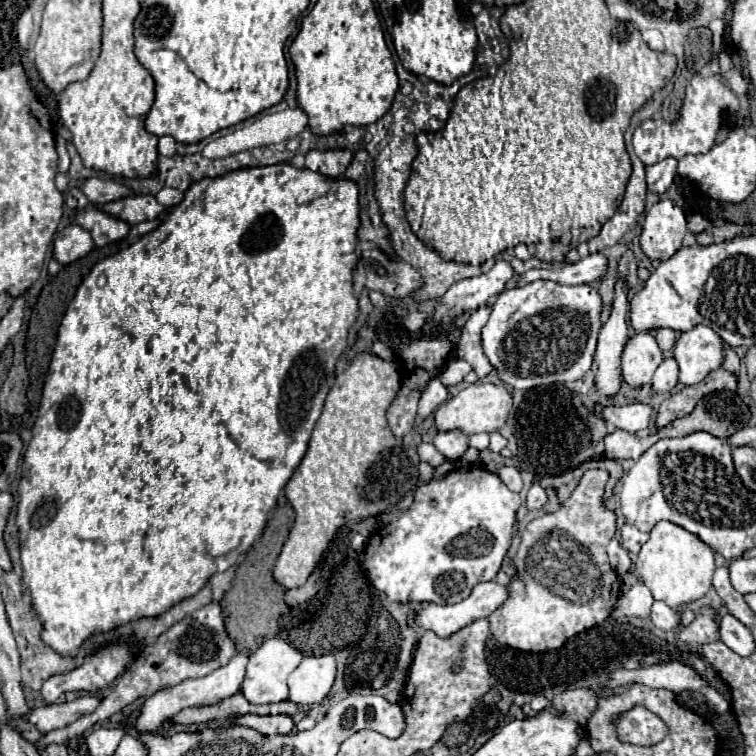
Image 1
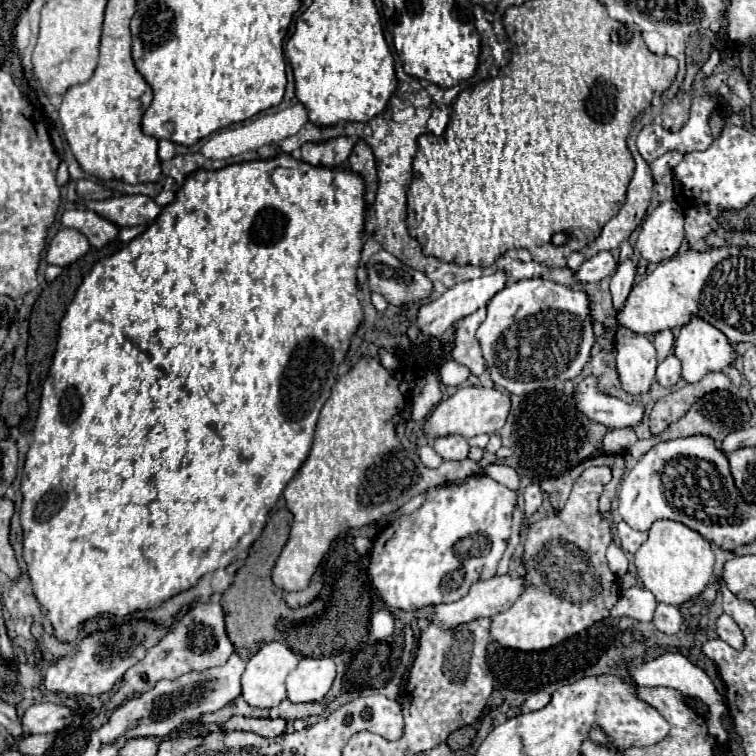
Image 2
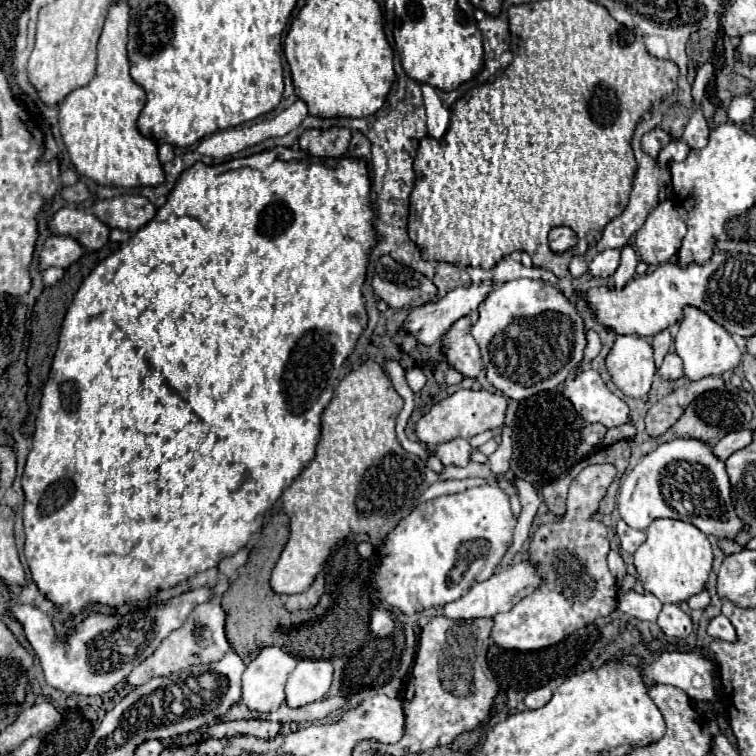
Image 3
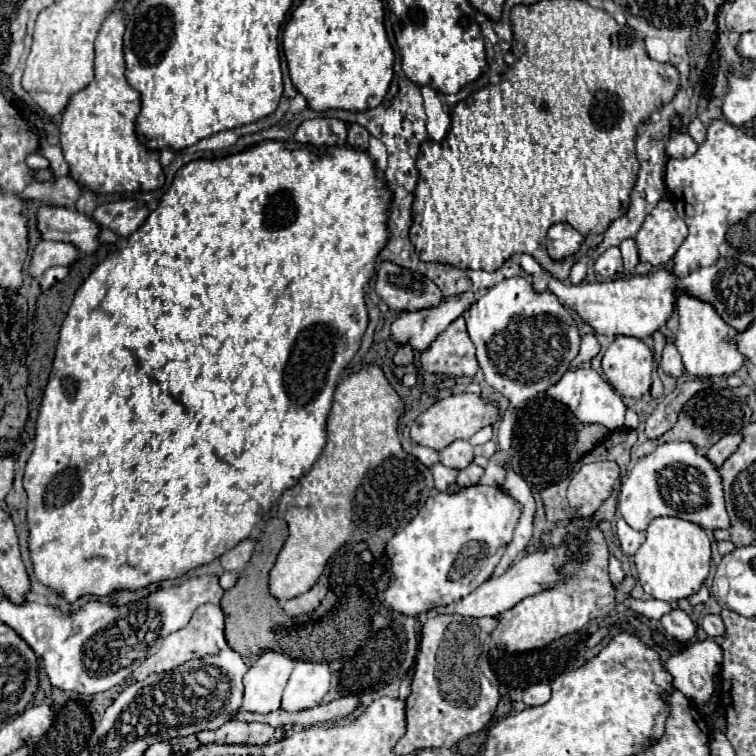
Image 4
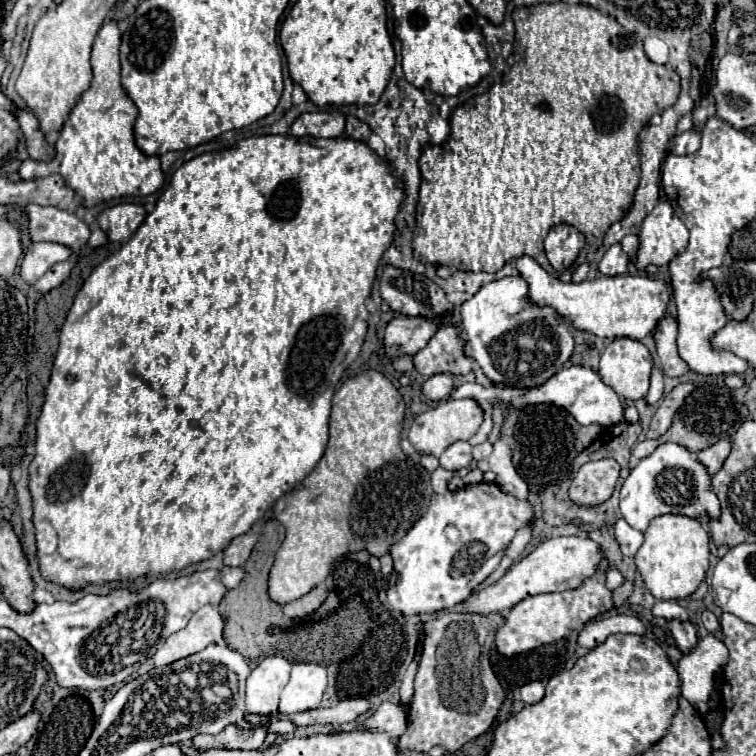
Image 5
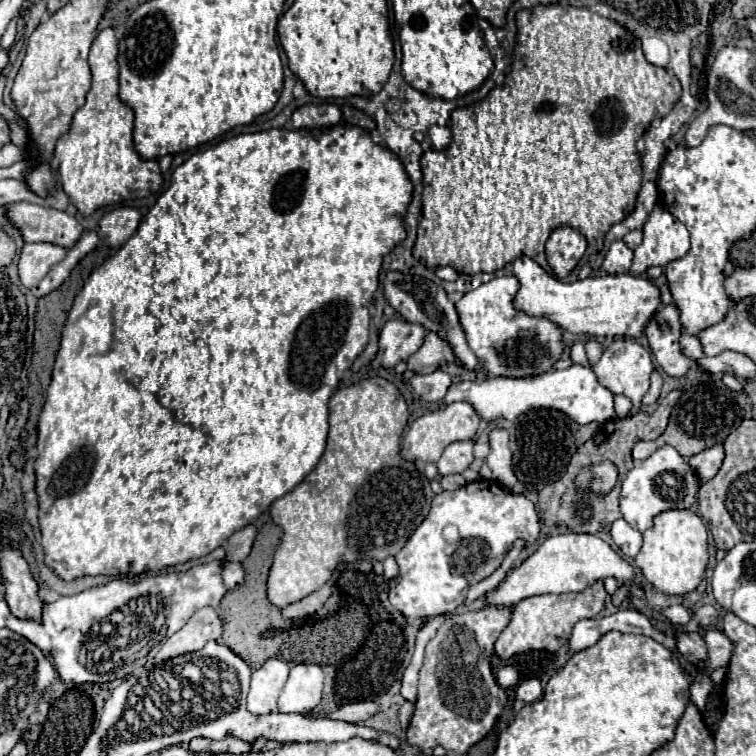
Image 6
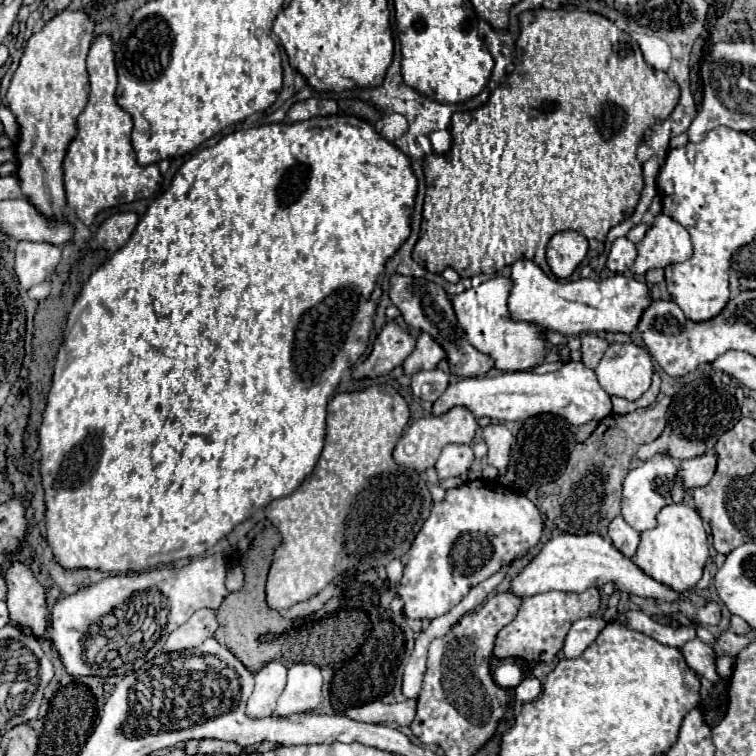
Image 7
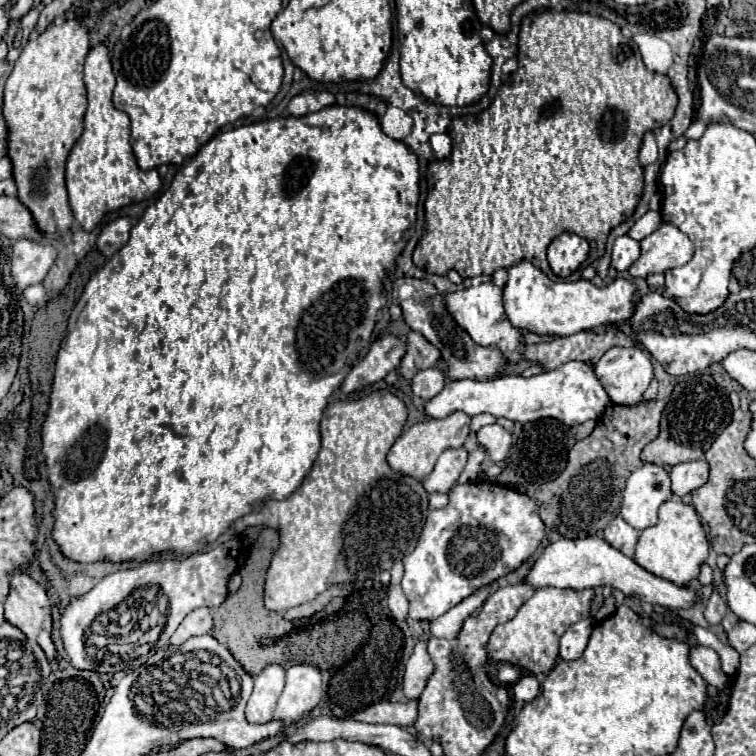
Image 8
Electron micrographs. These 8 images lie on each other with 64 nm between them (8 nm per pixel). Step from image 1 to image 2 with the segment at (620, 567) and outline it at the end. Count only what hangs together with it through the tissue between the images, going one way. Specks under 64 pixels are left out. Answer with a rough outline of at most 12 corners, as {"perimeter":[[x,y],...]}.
{"perimeter":[[612,542],[608,566],[622,578],[628,570],[624,552]]}

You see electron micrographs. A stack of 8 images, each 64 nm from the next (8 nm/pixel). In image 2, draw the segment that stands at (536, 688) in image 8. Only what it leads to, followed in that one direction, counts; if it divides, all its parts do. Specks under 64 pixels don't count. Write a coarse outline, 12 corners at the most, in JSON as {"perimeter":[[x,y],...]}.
{"perimeter":[[536,692],[526,700],[530,710],[540,710],[550,702],[550,694]]}

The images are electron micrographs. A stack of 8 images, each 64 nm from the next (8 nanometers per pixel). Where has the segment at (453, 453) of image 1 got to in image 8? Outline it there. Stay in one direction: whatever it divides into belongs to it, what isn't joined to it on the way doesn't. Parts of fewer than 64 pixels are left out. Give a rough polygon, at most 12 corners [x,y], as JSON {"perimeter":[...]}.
{"perimeter":[[464,448],[442,452],[424,490],[448,494],[466,466]]}

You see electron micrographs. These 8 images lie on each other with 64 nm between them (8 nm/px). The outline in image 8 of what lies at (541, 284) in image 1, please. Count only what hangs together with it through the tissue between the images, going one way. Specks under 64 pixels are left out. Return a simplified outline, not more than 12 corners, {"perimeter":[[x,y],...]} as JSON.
{"perimeter":[[484,282],[444,296],[444,306],[480,346],[510,364],[524,358],[522,330]]}

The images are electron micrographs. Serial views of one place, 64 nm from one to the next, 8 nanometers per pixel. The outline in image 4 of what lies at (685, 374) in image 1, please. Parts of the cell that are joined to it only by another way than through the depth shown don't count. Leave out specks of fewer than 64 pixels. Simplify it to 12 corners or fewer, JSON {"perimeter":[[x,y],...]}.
{"perimeter":[[678,294],[676,348],[692,376],[730,376],[744,356],[714,306]]}

